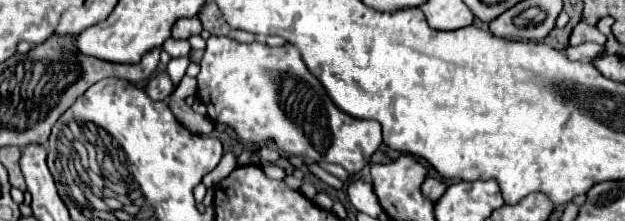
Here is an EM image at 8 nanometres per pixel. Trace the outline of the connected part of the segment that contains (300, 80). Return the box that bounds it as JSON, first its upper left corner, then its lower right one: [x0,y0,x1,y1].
[197,36,383,174]

